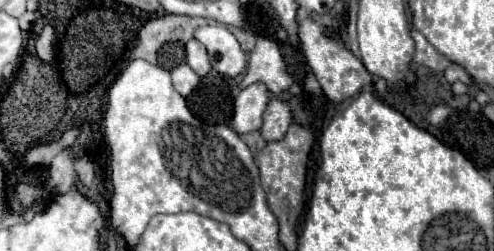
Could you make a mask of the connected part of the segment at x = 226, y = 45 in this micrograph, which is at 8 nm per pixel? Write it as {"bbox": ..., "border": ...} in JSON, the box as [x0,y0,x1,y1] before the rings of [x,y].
{"bbox":[194,25,246,77],"border":[[[204,25],[194,31],[210,57],[212,69],[226,77],[238,77],[246,69],[246,53],[240,49],[236,37],[228,31],[226,25]]]}

